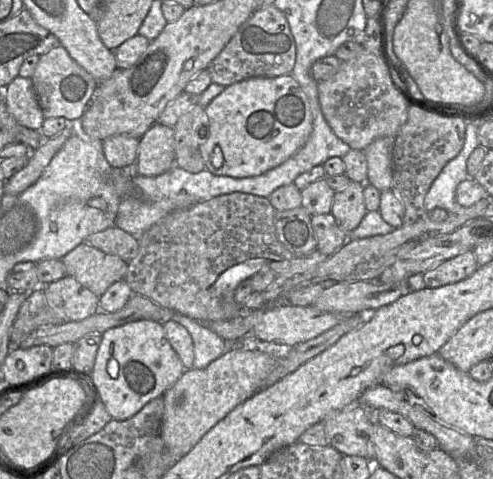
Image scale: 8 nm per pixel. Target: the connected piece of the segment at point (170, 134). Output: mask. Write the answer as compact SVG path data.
M154 123L140 138L137 156L138 174L157 176L175 165L174 129Z

